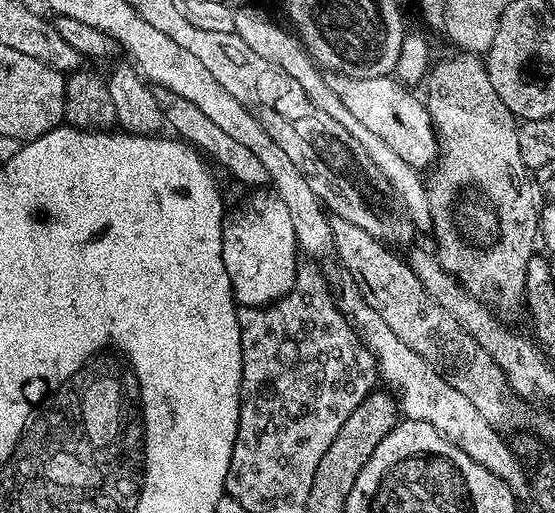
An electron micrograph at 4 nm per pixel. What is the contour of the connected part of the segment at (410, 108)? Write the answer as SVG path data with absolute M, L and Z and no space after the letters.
M334 73L327 75L327 84L341 98L345 107L356 115L357 121L381 137L401 157L417 169L424 169L436 162L441 155L441 144L435 134L435 123L422 98L413 95L404 84L391 75L369 78L349 78Z

